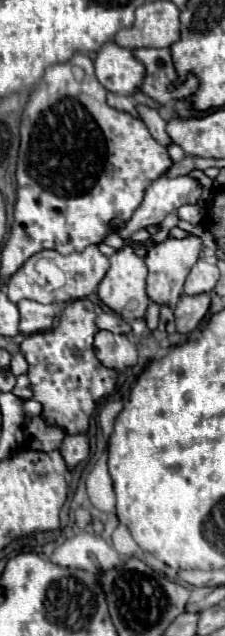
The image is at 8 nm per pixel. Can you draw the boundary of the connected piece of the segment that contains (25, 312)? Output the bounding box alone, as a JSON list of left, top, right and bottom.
[17,299,57,335]

